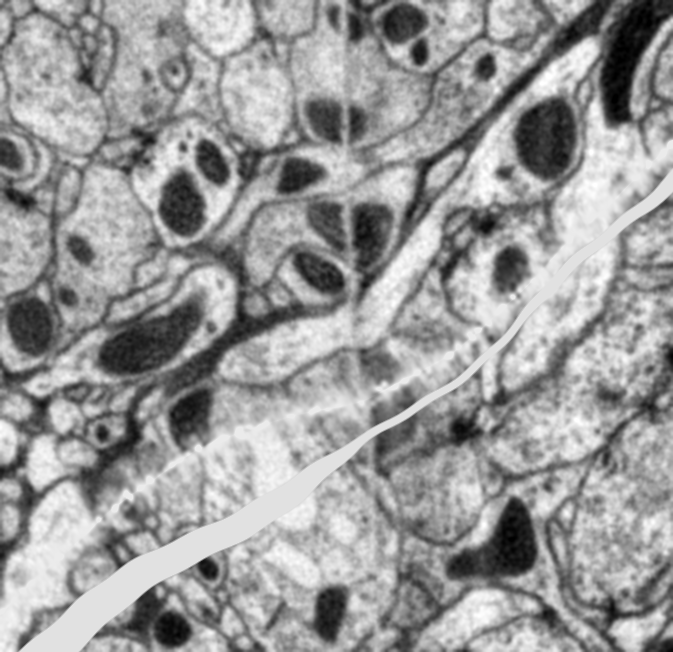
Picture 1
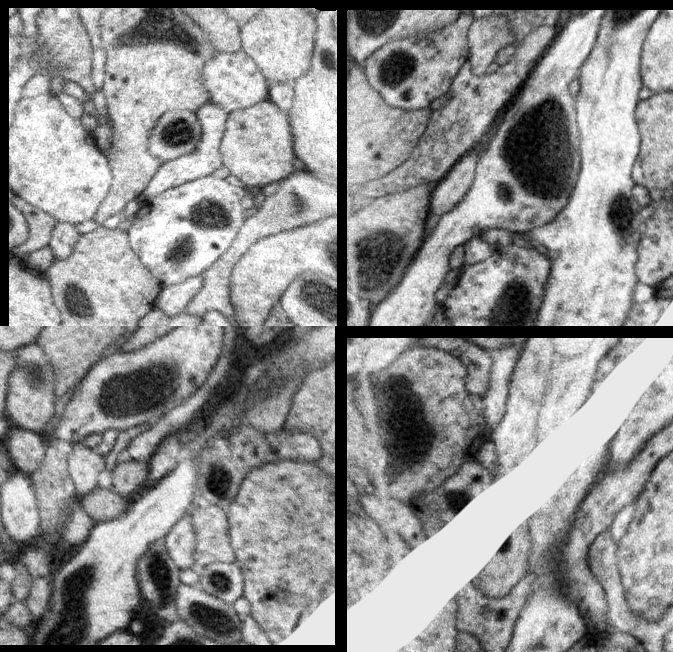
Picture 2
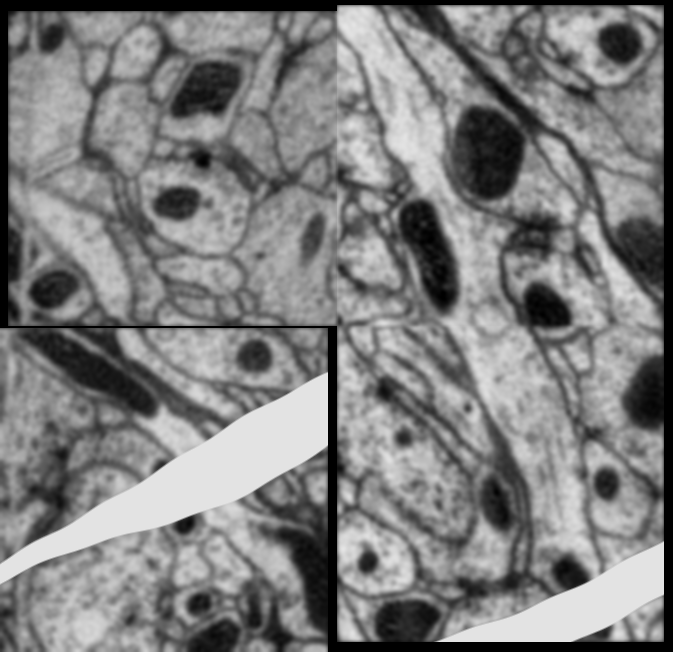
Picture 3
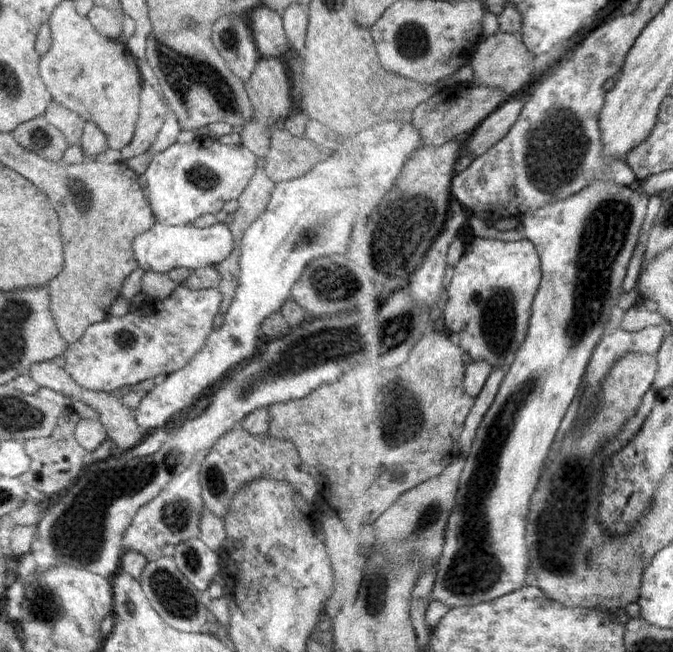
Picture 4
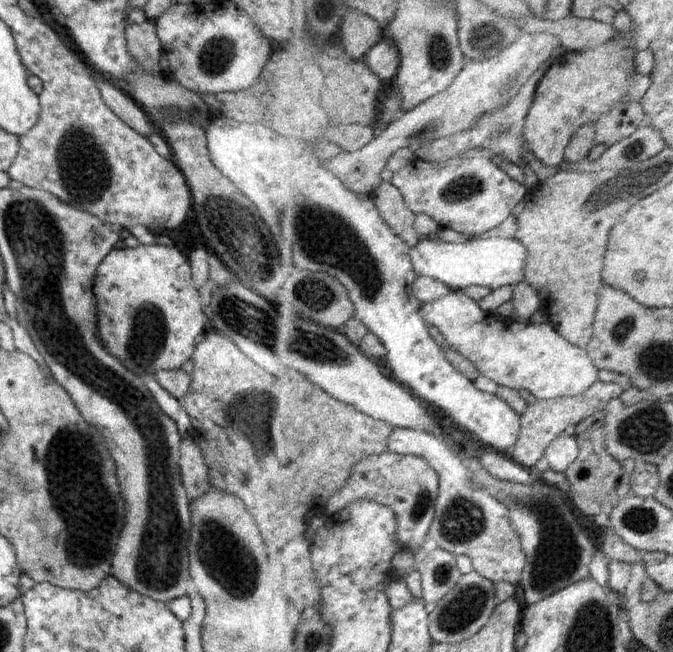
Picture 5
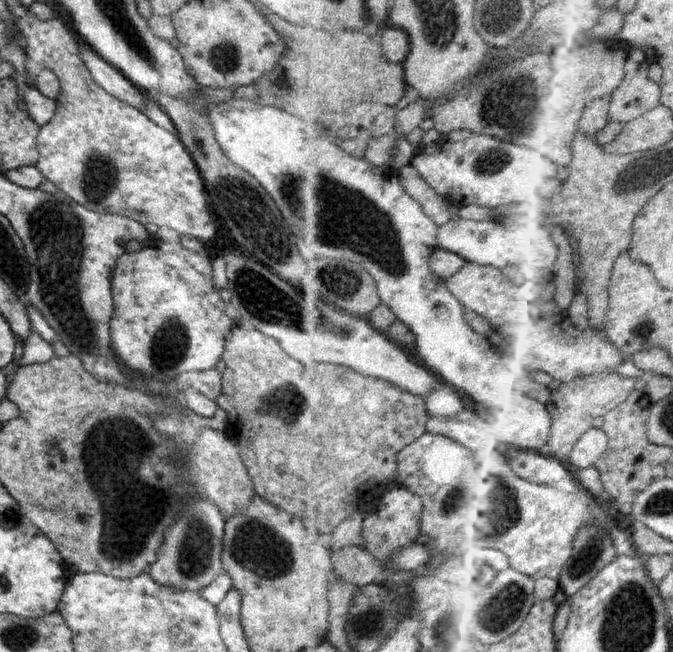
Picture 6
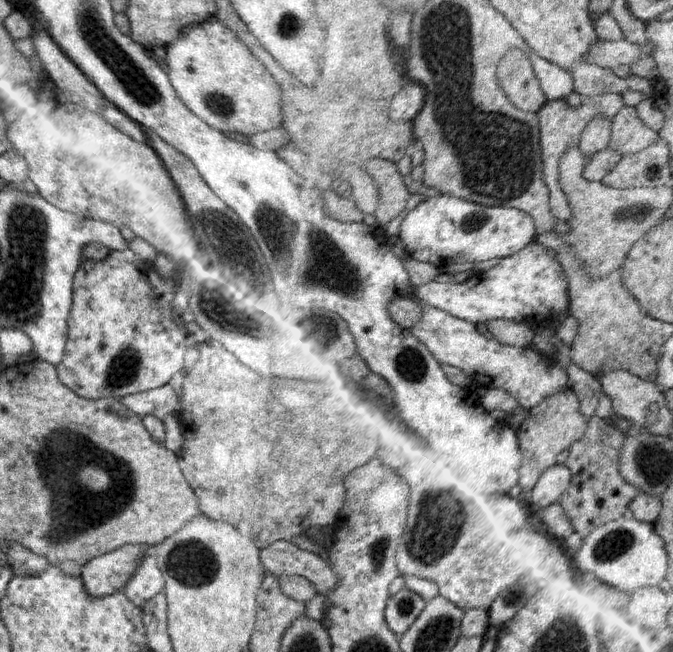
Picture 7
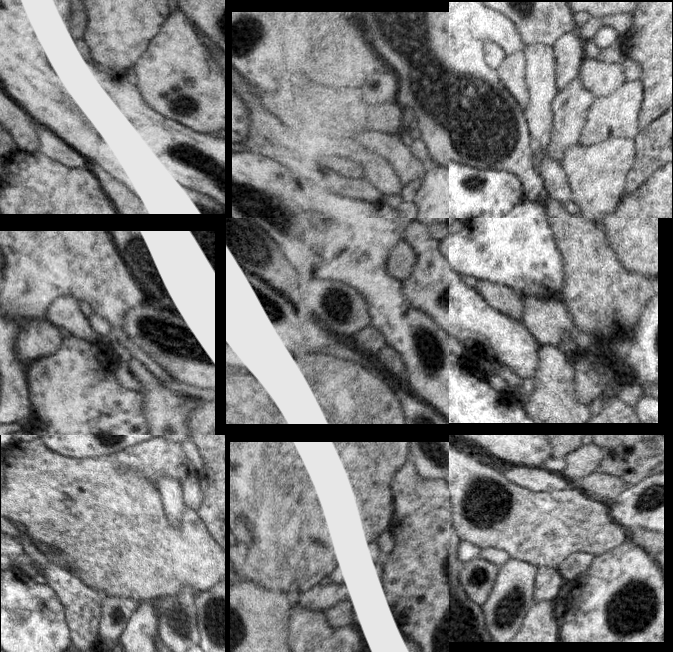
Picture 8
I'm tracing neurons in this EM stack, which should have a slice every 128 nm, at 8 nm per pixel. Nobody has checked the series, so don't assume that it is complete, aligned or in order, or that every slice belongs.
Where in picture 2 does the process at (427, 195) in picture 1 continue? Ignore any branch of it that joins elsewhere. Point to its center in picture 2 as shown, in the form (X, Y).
(449, 194)

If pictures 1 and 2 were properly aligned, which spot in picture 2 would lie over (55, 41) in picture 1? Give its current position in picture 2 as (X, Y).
(57, 121)

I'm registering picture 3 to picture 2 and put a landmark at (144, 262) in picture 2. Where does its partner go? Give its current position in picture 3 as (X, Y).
(237, 239)

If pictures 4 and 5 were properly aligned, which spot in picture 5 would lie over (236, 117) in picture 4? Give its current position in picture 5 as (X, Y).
(424, 137)

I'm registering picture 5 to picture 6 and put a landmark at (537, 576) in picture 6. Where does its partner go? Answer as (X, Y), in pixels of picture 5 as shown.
(502, 582)

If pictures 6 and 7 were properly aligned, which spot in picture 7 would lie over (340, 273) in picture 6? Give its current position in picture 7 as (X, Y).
(317, 317)

